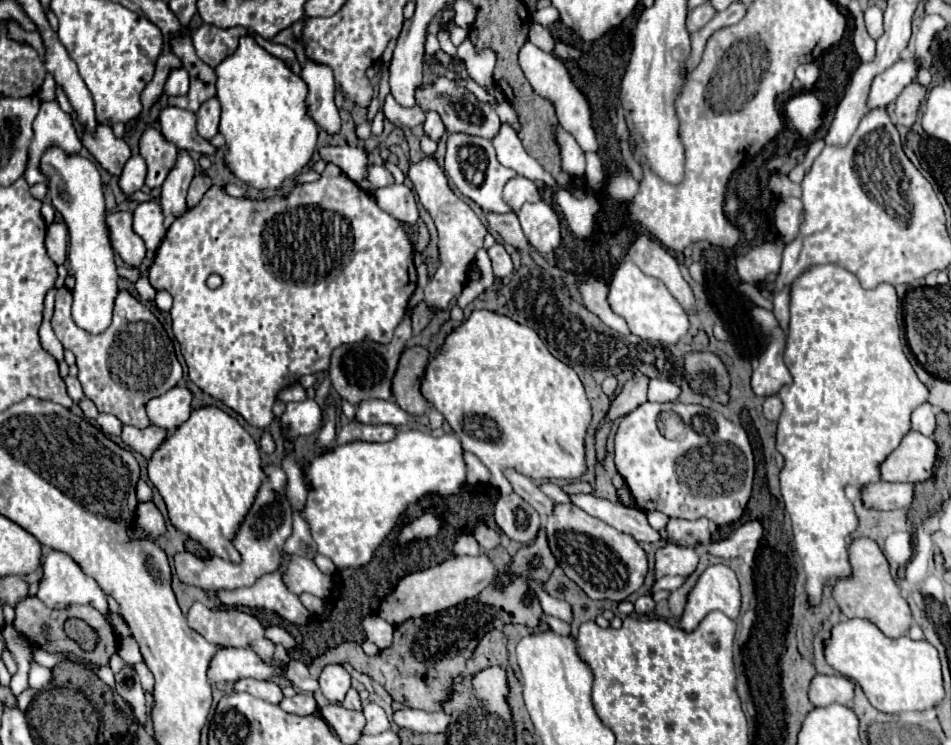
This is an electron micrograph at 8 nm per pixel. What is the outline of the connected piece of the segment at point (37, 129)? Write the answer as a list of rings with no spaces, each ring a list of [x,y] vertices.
[[[44,100],[40,104],[40,112],[34,120],[34,140],[30,144],[30,162],[24,172],[24,178],[30,186],[44,180],[44,176],[40,176],[40,170],[36,168],[36,164],[40,162],[40,152],[44,152],[44,148],[48,148],[48,144],[56,144],[56,146],[64,148],[66,152],[80,152],[80,148],[82,148],[70,114],[66,114],[58,106],[56,100]]]

